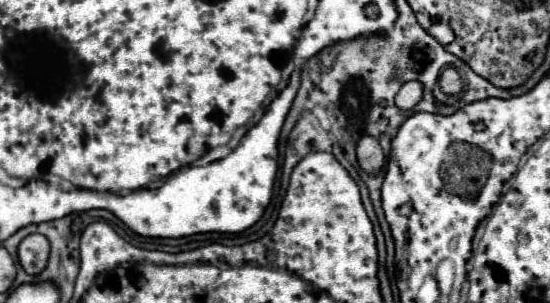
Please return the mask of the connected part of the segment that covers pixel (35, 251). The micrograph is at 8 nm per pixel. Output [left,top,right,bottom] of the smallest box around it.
[18,233,50,275]

